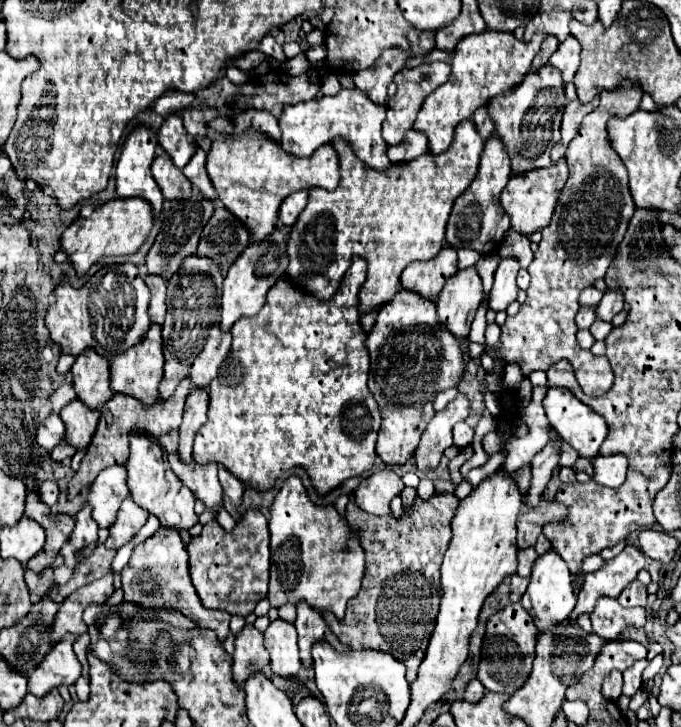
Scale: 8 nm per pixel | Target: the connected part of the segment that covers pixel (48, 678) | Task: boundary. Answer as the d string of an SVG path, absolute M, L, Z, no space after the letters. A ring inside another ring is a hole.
M67 636L59 644L55 644L45 660L33 670L29 676L29 692L37 698L47 696L53 688L59 688L61 684L71 686L81 676L81 664L71 648L73 636Z

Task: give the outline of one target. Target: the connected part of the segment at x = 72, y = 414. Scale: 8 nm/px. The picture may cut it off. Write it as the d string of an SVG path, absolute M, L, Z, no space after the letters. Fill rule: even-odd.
M79 400L69 402L61 410L61 420L65 422L65 442L73 446L75 450L85 450L91 444L91 438L99 424L99 412L93 412L91 408L85 408Z

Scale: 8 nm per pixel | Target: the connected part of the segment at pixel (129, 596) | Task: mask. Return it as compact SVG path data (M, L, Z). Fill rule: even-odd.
M159 528L151 538L137 544L133 548L129 564L121 572L121 588L123 588L123 602L135 602L143 610L175 610L193 620L199 628L209 628L217 634L219 642L225 642L229 636L229 620L227 612L207 610L189 578L189 554L185 544L179 538L179 532L169 528Z

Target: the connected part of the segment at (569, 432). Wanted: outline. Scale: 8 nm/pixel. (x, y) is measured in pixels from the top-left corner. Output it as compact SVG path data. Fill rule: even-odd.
M549 388L547 390L547 398L545 398L543 404L545 404L545 412L547 412L547 418L549 418L551 426L557 430L557 434L567 444L571 444L583 458L597 456L599 446L603 444L603 440L607 436L607 424L605 424L605 420L597 412L593 412L587 404L577 400L565 388Z

